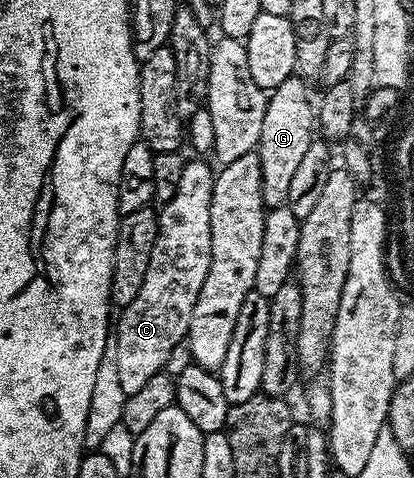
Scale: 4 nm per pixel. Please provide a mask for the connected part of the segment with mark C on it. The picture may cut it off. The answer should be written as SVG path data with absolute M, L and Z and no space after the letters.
M206 160L187 161L184 173L180 176L180 184L176 188L176 196L172 200L161 203L158 210L158 235L156 244L152 244L152 256L148 260L148 272L144 275L144 285L136 295L132 304L121 307L116 318L116 329L113 338L116 340L116 369L120 371L120 388L124 392L140 392L152 376L163 373L166 362L176 344L184 341L190 330L192 308L196 308L196 300L200 296L200 288L204 288L204 276L208 276L208 264L212 256L212 228L210 227L210 209L212 208L212 188L214 187L215 167L210 167Z

